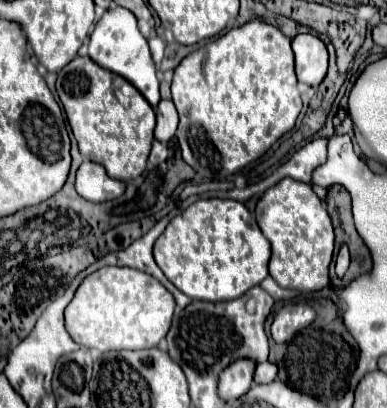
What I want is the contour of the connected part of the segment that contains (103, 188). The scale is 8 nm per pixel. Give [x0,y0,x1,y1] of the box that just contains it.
[76,161,126,203]

